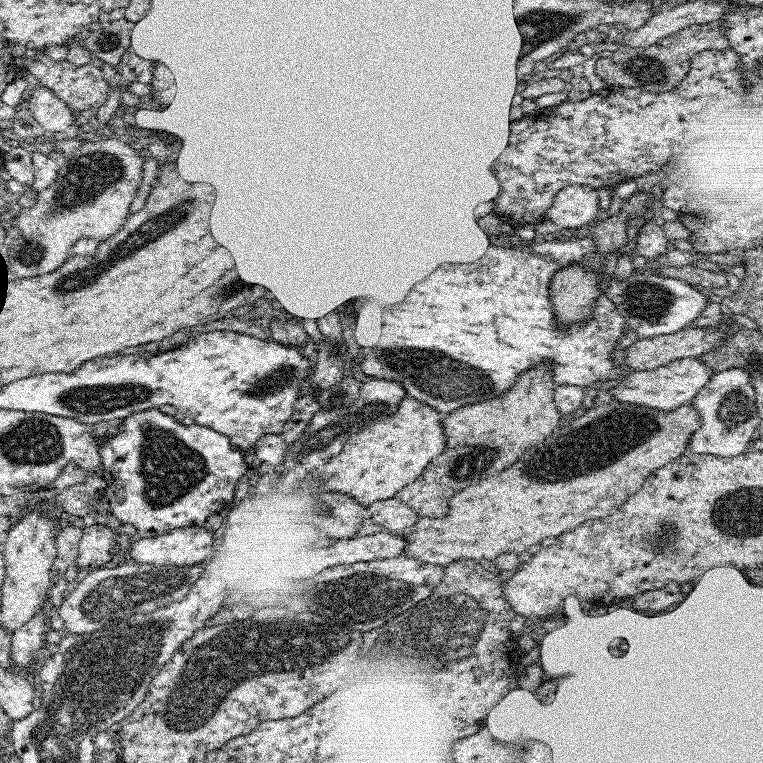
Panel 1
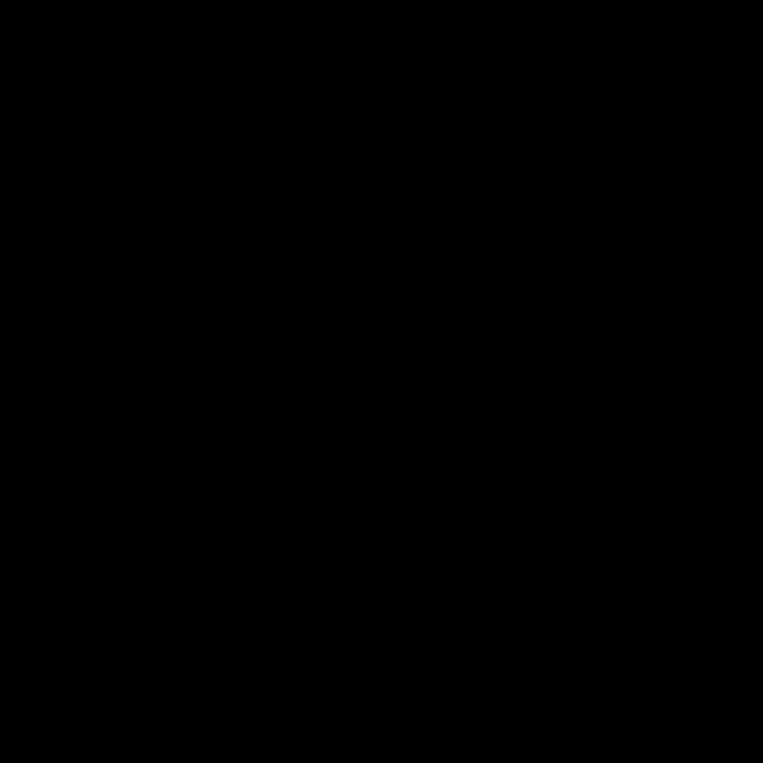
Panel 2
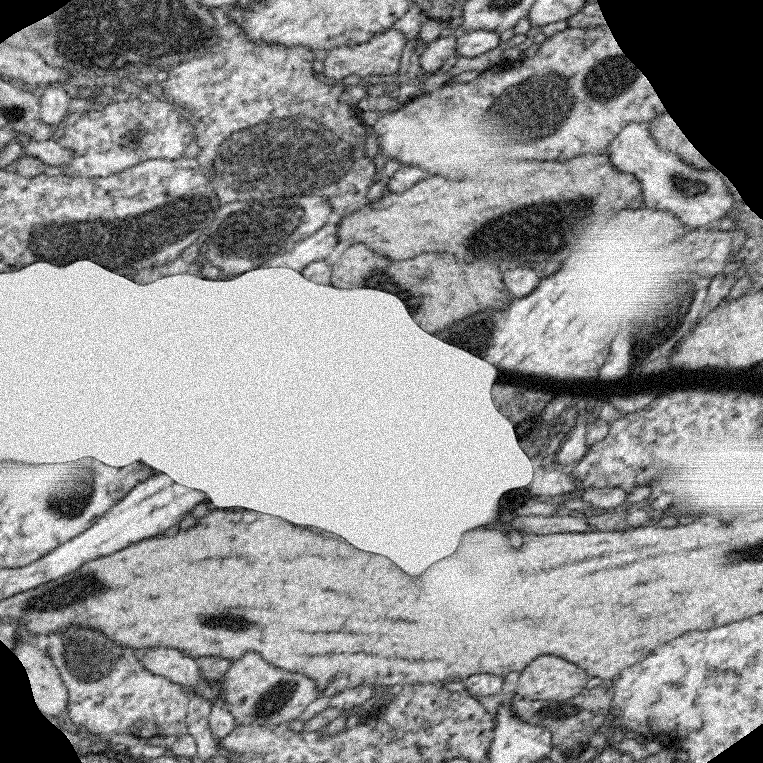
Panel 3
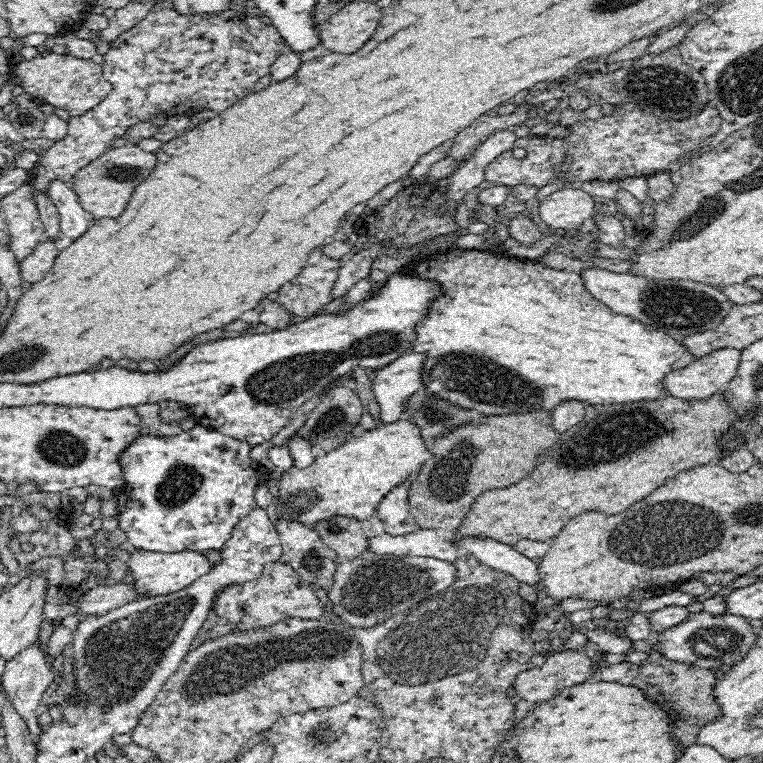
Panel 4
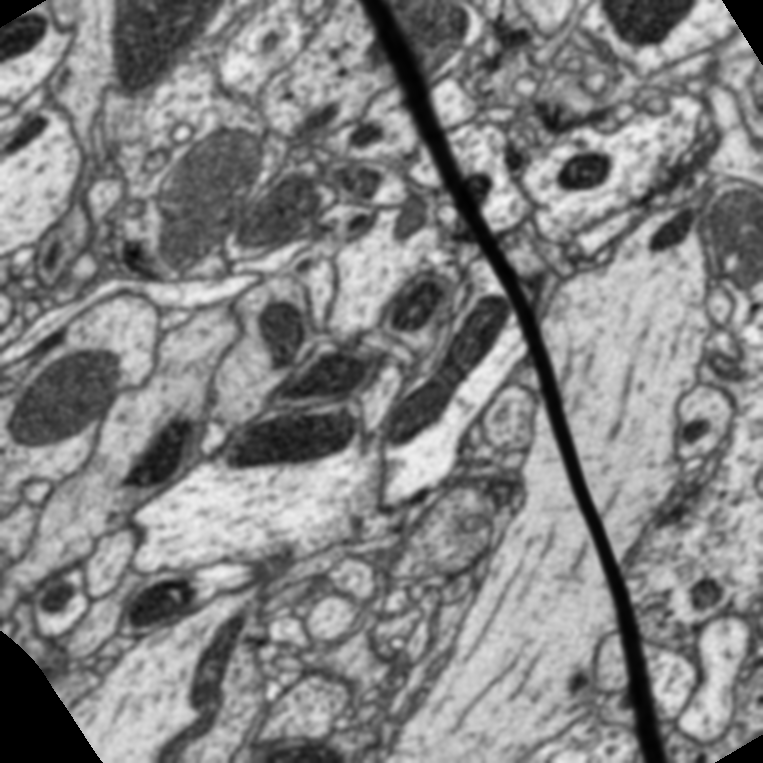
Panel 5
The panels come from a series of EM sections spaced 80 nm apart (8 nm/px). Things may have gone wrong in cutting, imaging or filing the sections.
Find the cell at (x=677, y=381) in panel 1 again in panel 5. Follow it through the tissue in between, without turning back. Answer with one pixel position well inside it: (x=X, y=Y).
(x=105, y=566)

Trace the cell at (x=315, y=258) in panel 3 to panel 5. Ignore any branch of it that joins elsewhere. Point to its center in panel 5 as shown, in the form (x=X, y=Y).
(x=273, y=262)

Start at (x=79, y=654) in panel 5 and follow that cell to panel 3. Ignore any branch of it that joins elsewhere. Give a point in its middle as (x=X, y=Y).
(x=707, y=251)

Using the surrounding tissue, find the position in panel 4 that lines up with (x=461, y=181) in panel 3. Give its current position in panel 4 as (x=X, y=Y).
(x=572, y=518)

